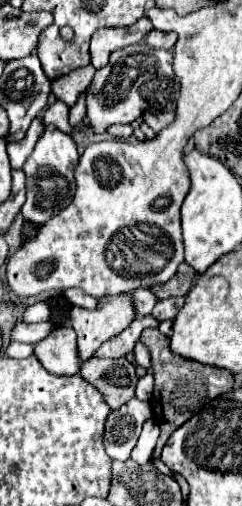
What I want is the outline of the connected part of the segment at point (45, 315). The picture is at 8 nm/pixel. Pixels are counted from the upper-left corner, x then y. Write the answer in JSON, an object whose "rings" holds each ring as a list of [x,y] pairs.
{"rings":[[[36,302],[28,306],[28,310],[24,312],[24,322],[44,322],[44,320],[50,320],[50,306],[46,302]]]}

